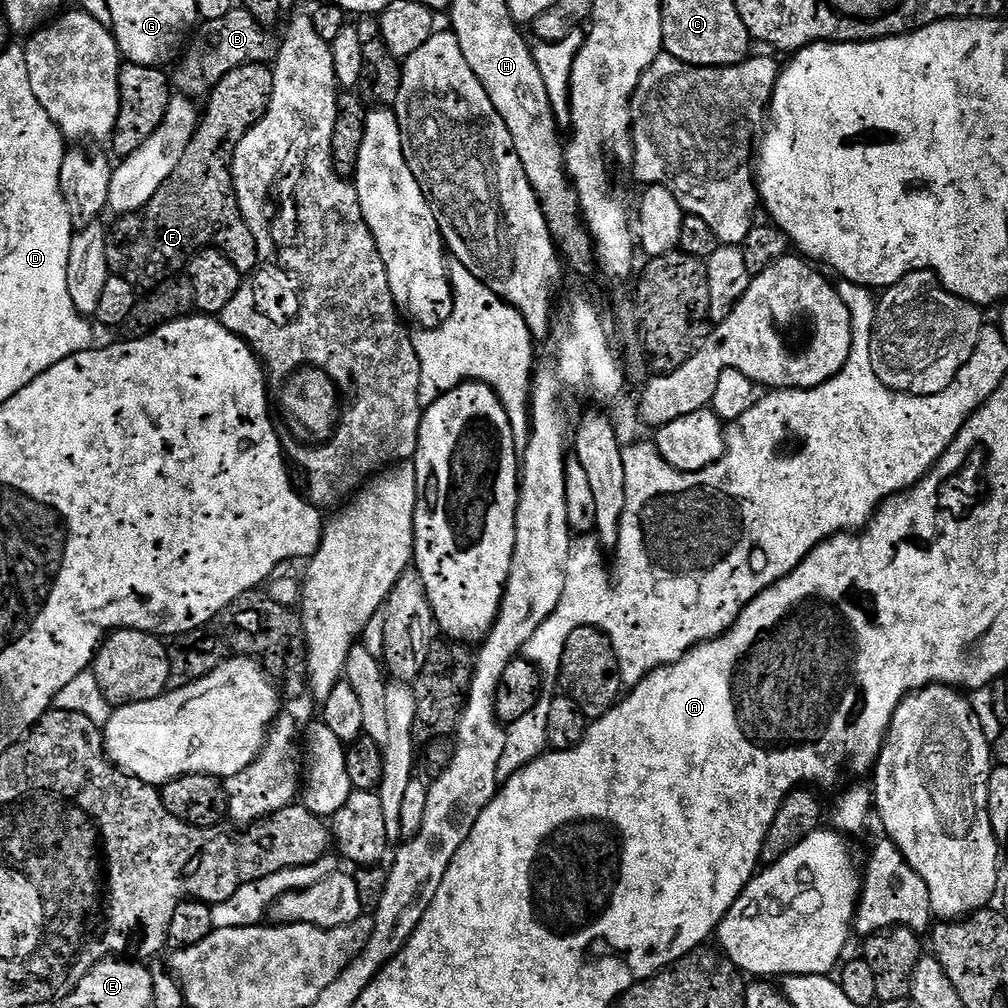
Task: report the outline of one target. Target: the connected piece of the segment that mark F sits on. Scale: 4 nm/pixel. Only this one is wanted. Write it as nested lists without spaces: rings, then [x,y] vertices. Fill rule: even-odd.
[[[245,64],[226,74],[207,97],[208,109],[203,109],[202,119],[196,125],[194,138],[190,138],[190,146],[186,146],[186,154],[182,162],[174,168],[174,174],[158,186],[158,194],[146,202],[137,212],[126,212],[113,228],[107,229],[106,258],[111,275],[126,278],[130,286],[138,290],[157,288],[170,276],[179,275],[192,260],[194,253],[201,248],[212,245],[226,254],[234,266],[238,266],[241,274],[252,274],[257,271],[260,255],[256,249],[256,239],[252,237],[250,226],[241,216],[236,191],[232,185],[232,155],[250,129],[265,116],[273,96],[273,72],[269,65]]]

